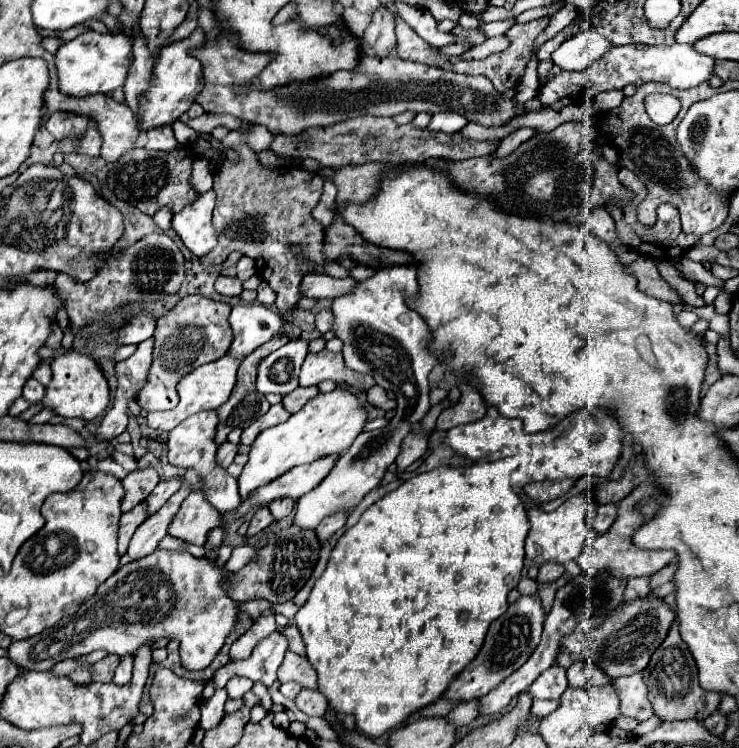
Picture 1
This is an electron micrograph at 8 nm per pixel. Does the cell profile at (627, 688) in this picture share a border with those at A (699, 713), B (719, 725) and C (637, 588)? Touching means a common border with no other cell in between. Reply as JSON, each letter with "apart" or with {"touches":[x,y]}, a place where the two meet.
{"A":{"touches":[647,692]},"B":"apart","C":"apart"}

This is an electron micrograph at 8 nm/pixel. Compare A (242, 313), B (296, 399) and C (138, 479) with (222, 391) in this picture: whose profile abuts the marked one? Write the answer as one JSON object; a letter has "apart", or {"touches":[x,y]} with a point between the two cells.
{"A":{"touches":[236,355]},"B":"apart","C":"apart"}

